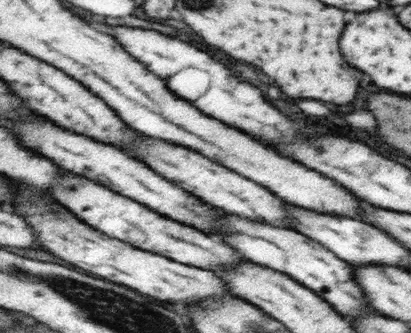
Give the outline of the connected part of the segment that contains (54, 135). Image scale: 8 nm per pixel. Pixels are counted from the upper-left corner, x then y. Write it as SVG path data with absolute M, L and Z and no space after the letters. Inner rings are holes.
M29 121L29 123L23 123L19 131L21 131L19 137L25 141L27 147L33 147L45 157L51 157L57 165L69 171L75 171L87 179L99 181L101 185L107 185L109 189L115 189L117 193L123 193L125 197L143 201L143 205L151 205L155 213L163 213L165 217L175 217L175 221L183 221L183 225L191 225L193 229L203 229L203 233L227 233L227 229L223 229L221 211L205 205L195 195L179 189L171 181L165 181L155 171L151 171L151 167L129 157L117 147L93 141L91 137L75 135L63 127L55 127L49 121Z

